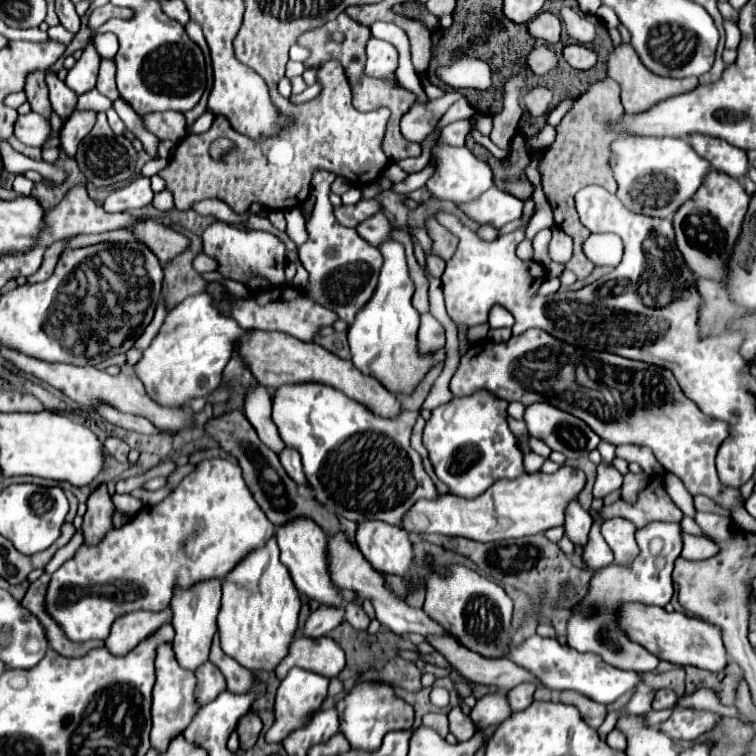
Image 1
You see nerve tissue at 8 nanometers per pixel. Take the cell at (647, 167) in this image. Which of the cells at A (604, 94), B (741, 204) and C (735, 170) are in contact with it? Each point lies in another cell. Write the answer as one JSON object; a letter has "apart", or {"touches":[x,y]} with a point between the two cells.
{"A":{"touches":[610,161]},"B":{"touches":[692,196]},"C":{"touches":[698,154]}}

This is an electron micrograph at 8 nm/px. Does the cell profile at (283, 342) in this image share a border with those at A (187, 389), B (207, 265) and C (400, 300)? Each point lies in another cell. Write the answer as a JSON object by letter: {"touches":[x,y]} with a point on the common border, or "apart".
{"A":{"touches":[240,338]},"B":"apart","C":{"touches":[373,377]}}

